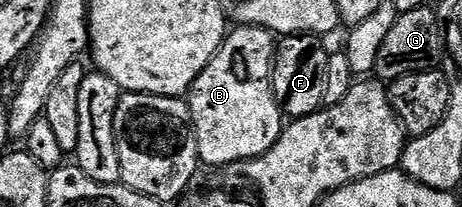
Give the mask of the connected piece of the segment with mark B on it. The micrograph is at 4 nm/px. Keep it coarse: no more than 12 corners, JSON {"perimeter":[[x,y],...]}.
{"perimeter":[[234,27],[187,93],[197,159],[281,137],[273,33]]}

